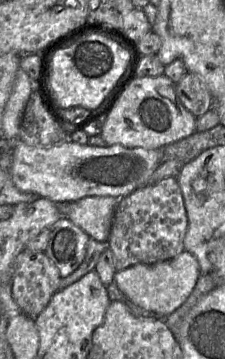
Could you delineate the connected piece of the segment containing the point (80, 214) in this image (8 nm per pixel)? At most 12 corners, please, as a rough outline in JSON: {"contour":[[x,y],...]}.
{"contour":[[119,198],[55,203],[90,238],[108,241]]}

